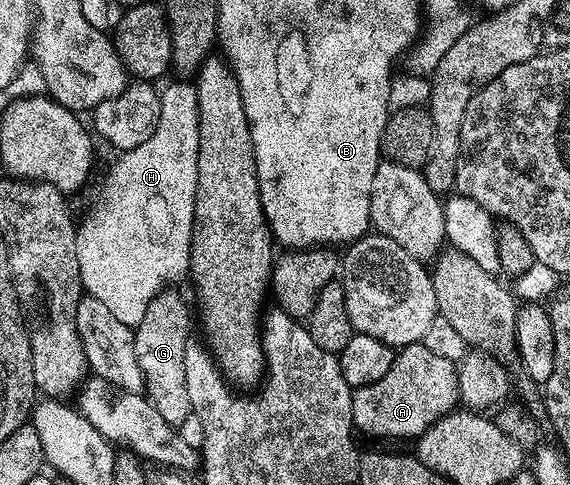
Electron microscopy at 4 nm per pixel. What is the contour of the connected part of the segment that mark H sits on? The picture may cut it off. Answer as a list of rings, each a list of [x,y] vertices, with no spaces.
[[[176,80],[174,84],[163,87],[159,100],[159,118],[158,126],[154,130],[153,136],[143,144],[138,144],[137,148],[121,151],[116,157],[116,162],[111,166],[102,186],[100,198],[87,214],[84,222],[77,227],[75,244],[72,247],[74,254],[78,256],[79,276],[83,291],[91,298],[101,301],[103,305],[122,324],[135,327],[141,322],[146,314],[151,300],[153,300],[162,289],[176,284],[176,281],[187,277],[191,269],[192,261],[192,238],[193,238],[193,220],[194,204],[197,200],[197,182],[198,182],[198,148],[197,148],[197,92],[195,85],[184,80]]]

